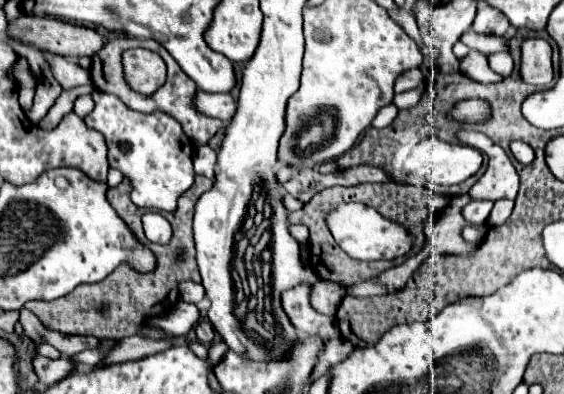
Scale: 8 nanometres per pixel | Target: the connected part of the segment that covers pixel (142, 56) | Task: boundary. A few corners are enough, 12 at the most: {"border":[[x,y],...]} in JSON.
{"border":[[148,49],[122,55],[132,91],[156,93],[166,79],[162,57]]}

